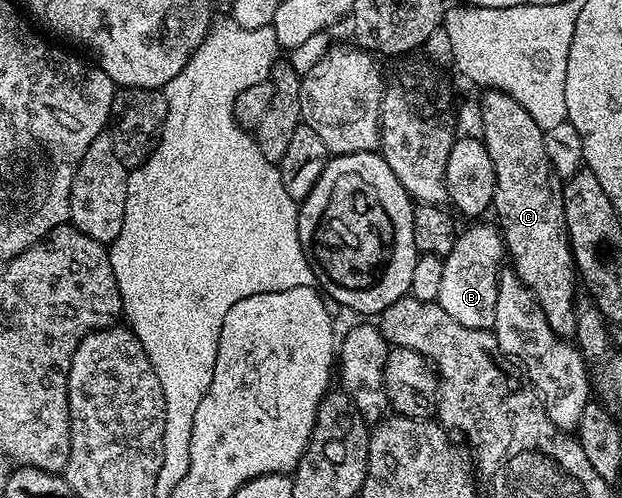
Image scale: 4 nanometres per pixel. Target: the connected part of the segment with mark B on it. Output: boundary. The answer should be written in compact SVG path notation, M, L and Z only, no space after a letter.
M482 223L471 224L474 226L471 229L464 230L463 233L461 230L452 243L452 251L448 251L448 255L442 258L444 275L440 279L440 295L437 303L440 307L444 307L444 311L448 311L448 315L452 315L452 319L456 319L456 323L464 323L464 327L493 330L494 320L496 319L498 275L504 269L504 265L502 265L502 257L504 261L504 242L497 224L478 224Z

